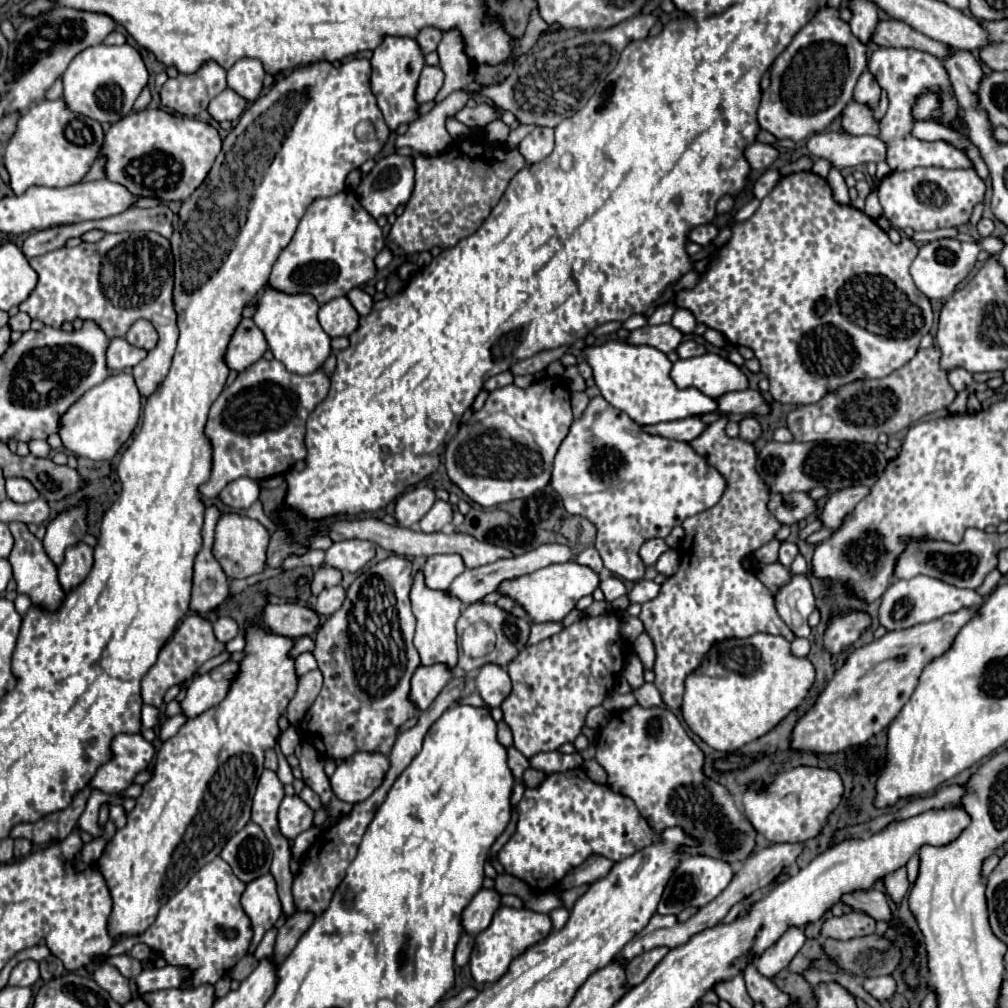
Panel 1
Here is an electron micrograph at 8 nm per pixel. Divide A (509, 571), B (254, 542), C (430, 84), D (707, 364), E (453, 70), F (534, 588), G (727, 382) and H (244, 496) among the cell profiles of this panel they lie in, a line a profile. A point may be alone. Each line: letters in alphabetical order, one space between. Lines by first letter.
A
B
C
D G
E
F
H

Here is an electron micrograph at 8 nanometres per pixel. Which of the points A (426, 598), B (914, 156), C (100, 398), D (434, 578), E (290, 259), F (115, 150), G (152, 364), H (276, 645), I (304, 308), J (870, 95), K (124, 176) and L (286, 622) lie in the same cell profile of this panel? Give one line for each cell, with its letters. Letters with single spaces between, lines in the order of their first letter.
A
B
C
D
E
F K
G
H
I
J
L

